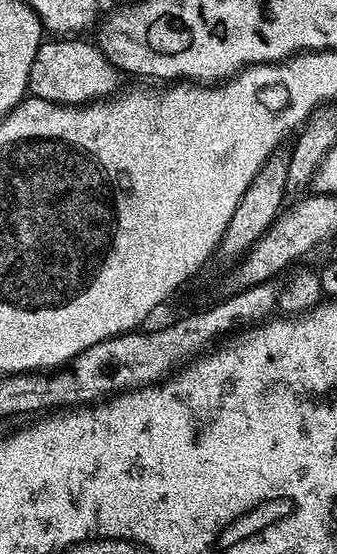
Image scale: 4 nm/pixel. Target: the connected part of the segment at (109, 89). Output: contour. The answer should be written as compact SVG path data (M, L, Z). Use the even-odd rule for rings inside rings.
M49 37L42 41L35 53L35 61L31 61L28 94L32 98L75 107L82 103L92 103L102 97L112 97L122 90L122 72L102 53L96 42L84 43L83 40L84 38L81 37Z

